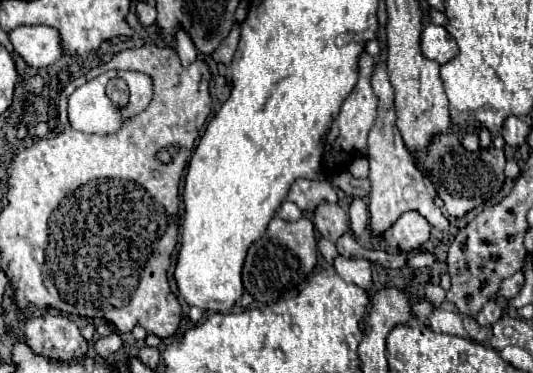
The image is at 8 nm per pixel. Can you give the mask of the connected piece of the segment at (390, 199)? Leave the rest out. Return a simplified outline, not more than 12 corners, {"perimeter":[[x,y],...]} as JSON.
{"perimeter":[[376,63],[368,133],[370,233],[406,211],[455,236],[396,127],[394,89]]}

